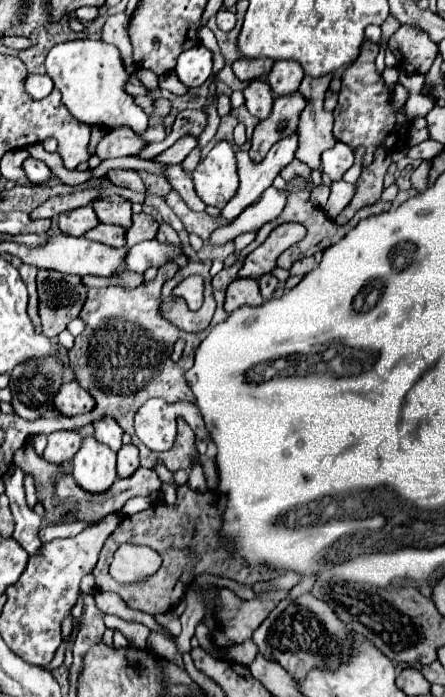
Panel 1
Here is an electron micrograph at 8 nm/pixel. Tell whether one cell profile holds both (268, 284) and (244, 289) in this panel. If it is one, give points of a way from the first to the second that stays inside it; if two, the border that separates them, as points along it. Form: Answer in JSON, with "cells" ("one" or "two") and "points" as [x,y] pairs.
{"cells":"two","points":[[259,280],[258,285],[264,301]]}

